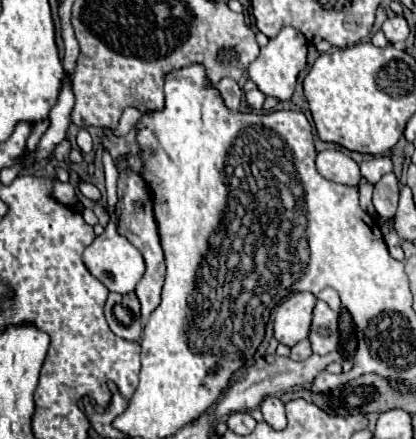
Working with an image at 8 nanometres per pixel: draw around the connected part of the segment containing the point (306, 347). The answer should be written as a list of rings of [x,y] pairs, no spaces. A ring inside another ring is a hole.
[[[303,339],[303,341],[299,341],[297,345],[291,347],[291,359],[293,359],[293,361],[303,361],[303,359],[307,359],[311,353],[313,353],[313,351],[311,351],[311,345],[309,345],[307,339]]]

